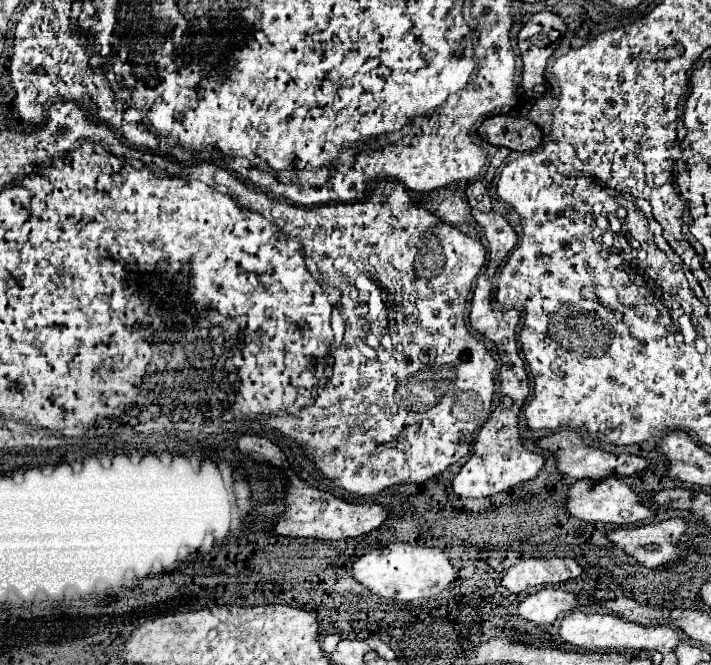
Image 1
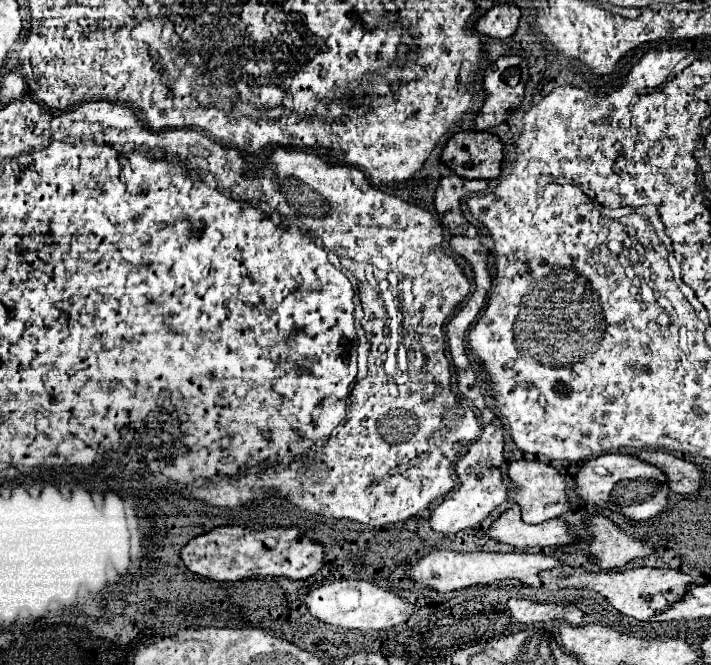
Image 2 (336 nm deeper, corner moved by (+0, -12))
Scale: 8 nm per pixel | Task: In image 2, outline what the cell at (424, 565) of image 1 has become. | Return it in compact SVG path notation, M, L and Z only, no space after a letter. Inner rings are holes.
M368 580L330 582L326 586L312 590L304 602L312 616L316 616L318 620L350 630L384 630L406 622L414 614L414 606L408 600L404 600L398 592L386 590Z

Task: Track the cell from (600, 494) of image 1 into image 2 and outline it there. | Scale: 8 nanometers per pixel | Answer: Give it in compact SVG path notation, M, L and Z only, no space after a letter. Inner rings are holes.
M514 504L510 510L506 510L488 530L488 536L510 544L514 548L556 548L556 546L564 546L576 540L576 536L572 534L570 526L566 524L566 520L562 518L552 518L548 522L542 524L524 524L522 516L520 516L520 506Z

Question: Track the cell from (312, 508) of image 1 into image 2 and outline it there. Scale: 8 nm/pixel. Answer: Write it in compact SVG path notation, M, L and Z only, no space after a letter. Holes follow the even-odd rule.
M218 526L192 538L180 552L180 558L190 572L216 582L234 582L254 576L284 576L290 580L304 580L314 576L324 566L324 556L324 546L308 536L302 536L298 526L266 526L262 530Z

